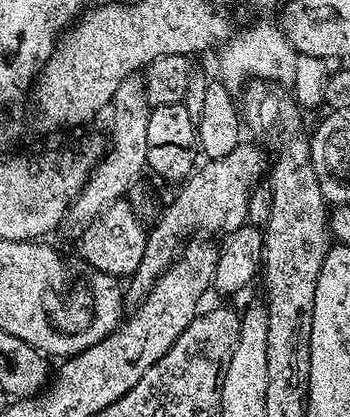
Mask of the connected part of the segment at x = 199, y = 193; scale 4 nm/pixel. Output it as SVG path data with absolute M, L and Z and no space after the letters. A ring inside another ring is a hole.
M242 140L239 141L238 145L232 153L226 154L224 158L214 159L214 160L206 160L193 174L186 177L184 183L181 185L182 188L179 190L178 193L174 196L174 201L171 202L170 205L167 206L166 209L159 211L157 213L156 219L149 225L147 234L146 234L146 245L144 246L144 258L140 258L140 266L136 266L136 270L134 271L134 275L129 277L128 284L130 284L130 289L127 287L124 292L125 299L127 301L131 300L131 305L137 306L142 303L142 300L145 299L146 295L152 290L154 284L157 282L159 278L168 270L170 267L173 266L174 261L176 259L176 250L181 249L183 245L186 244L188 240L193 237L197 237L199 234L212 234L208 232L222 232L221 234L229 234L235 232L236 229L243 227L247 223L247 216L249 214L249 202L251 193L257 188L258 185L263 183L264 177L267 175L269 171L270 165L270 158L267 154L267 151L257 143L254 143L250 140Z

